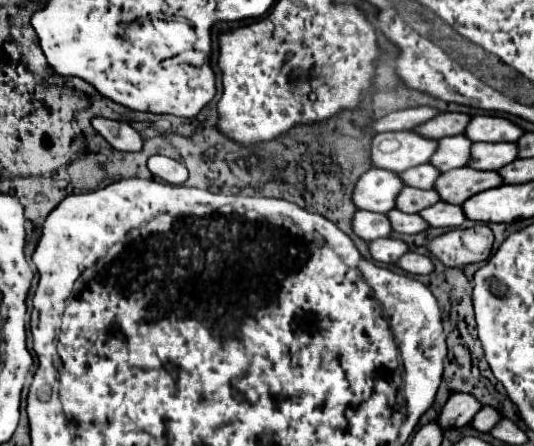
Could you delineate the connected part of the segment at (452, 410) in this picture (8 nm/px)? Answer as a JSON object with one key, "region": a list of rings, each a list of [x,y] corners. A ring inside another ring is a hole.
{"region":[[[453,393],[449,397],[449,401],[445,403],[441,415],[439,415],[439,425],[443,429],[449,427],[463,427],[467,423],[473,421],[475,413],[481,409],[483,405],[479,403],[477,397],[473,397],[471,393]]]}

